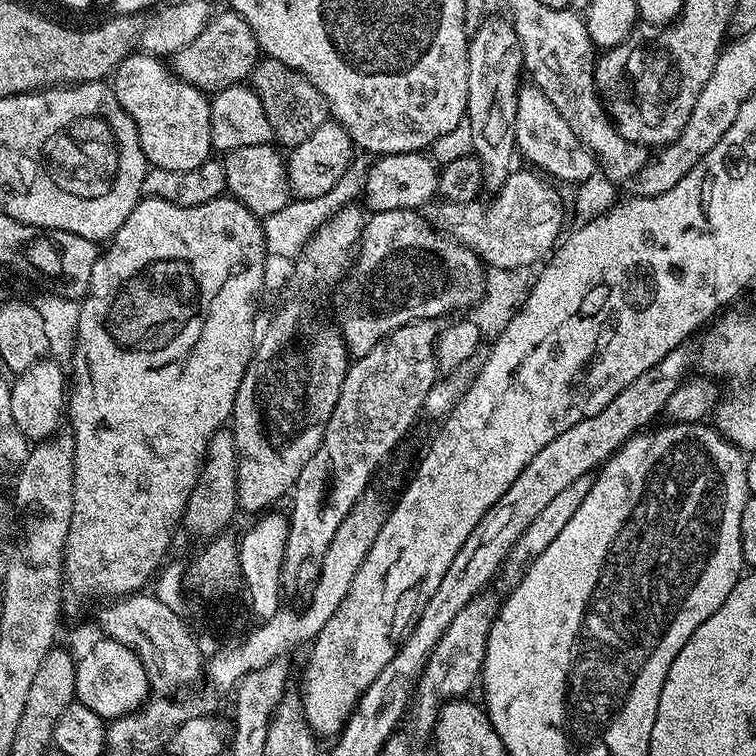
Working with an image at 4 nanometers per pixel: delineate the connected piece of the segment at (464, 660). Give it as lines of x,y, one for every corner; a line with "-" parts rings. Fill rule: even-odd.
488,594
475,596
462,606
462,610
458,610
458,614
454,614
454,622
446,626
446,634
438,638
420,671
419,679
415,681
414,695
410,700
410,718
412,716
412,724
418,731
431,733
435,729
440,707
448,700
467,697
475,684
477,687
484,667
490,626
497,611
497,601
492,601

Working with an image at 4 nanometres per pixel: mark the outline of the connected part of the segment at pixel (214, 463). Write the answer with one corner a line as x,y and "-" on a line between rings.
222,427
210,438
204,451
204,464
196,479
194,490
184,511
183,527
189,528
196,536
215,538
225,531
224,528
238,513
238,482
236,481
236,443
231,431

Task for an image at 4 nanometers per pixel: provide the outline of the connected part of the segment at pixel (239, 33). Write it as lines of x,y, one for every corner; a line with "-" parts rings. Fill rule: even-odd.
223,11
213,15
190,46
182,46
182,50
170,57
171,71
205,94
215,94
223,88
247,81
256,69
260,52
260,43
254,38
254,30
250,30
248,23
237,12

